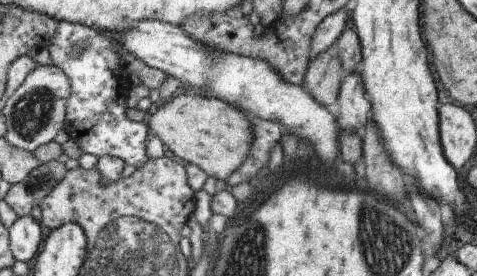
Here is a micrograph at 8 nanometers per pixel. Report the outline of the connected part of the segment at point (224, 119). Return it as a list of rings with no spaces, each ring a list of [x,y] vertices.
[[[190,93],[174,96],[170,102],[165,102],[152,108],[146,115],[145,124],[148,126],[151,136],[158,136],[162,146],[180,160],[188,162],[200,168],[206,176],[216,180],[224,181],[233,174],[245,161],[249,154],[249,147],[252,141],[252,124],[248,118],[238,109],[219,102],[217,99],[198,97]]]

